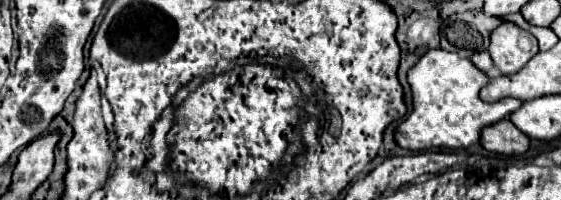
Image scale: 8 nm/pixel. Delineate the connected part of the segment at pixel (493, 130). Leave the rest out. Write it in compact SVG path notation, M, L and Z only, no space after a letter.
M501 120L499 124L491 124L487 128L483 128L481 132L481 146L489 152L495 152L495 154L507 154L507 156L513 156L513 154L523 154L529 150L529 138L515 128L515 124L511 124L511 120Z

